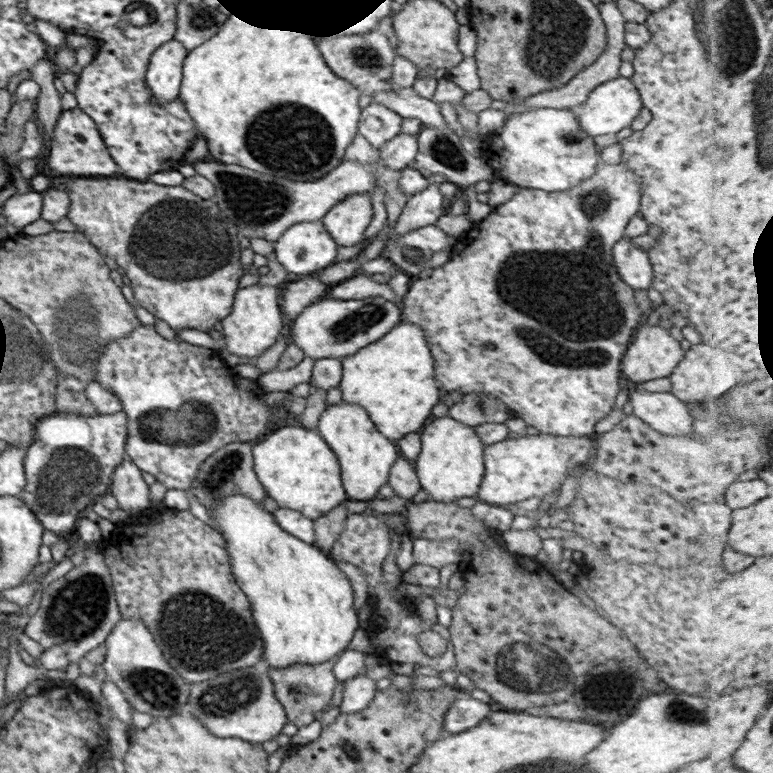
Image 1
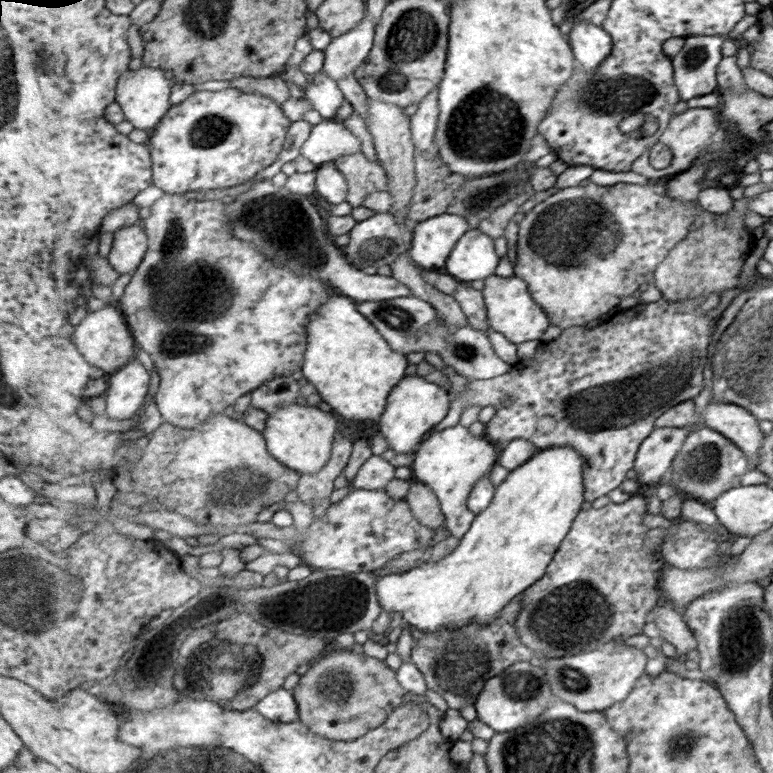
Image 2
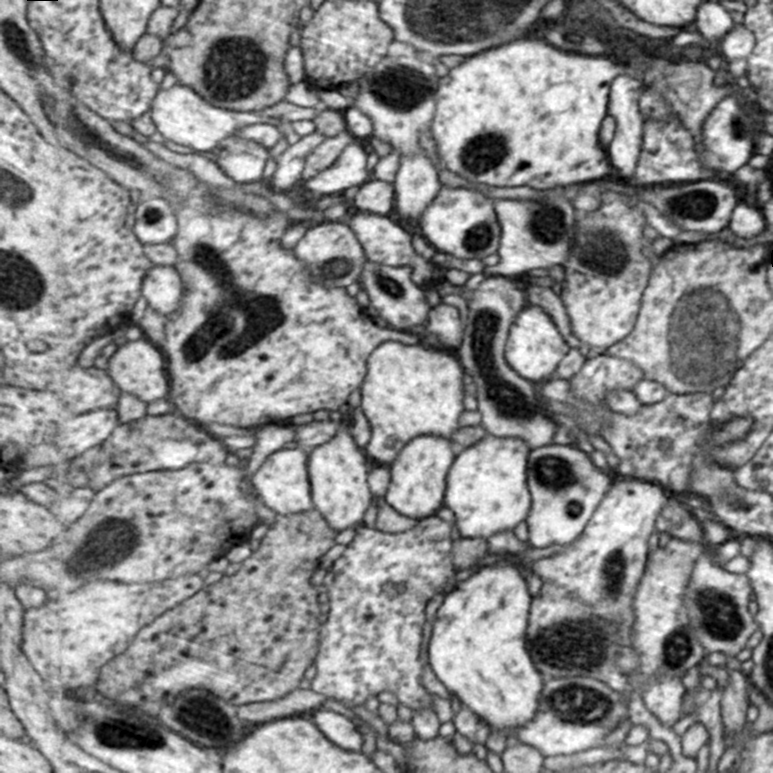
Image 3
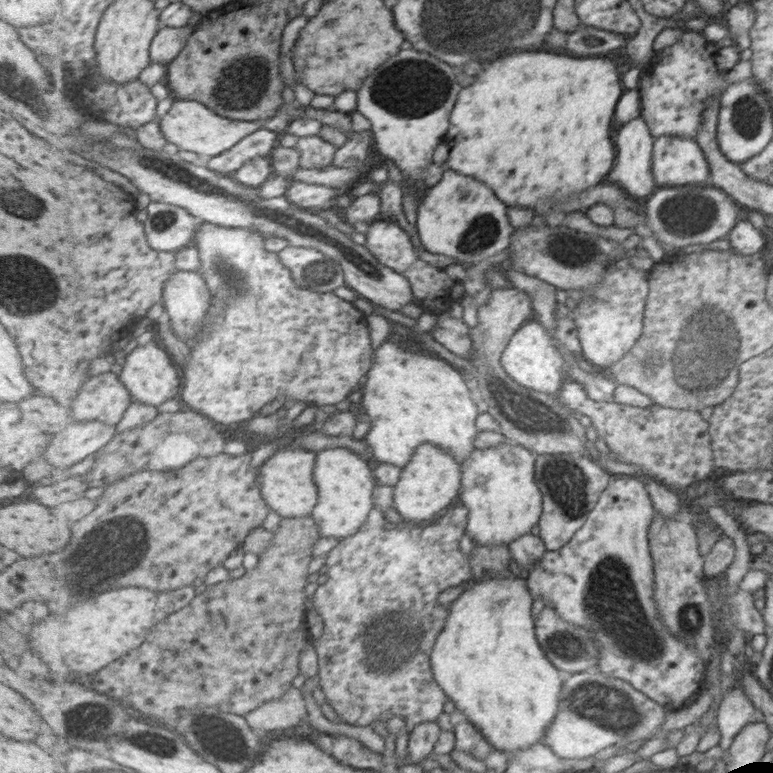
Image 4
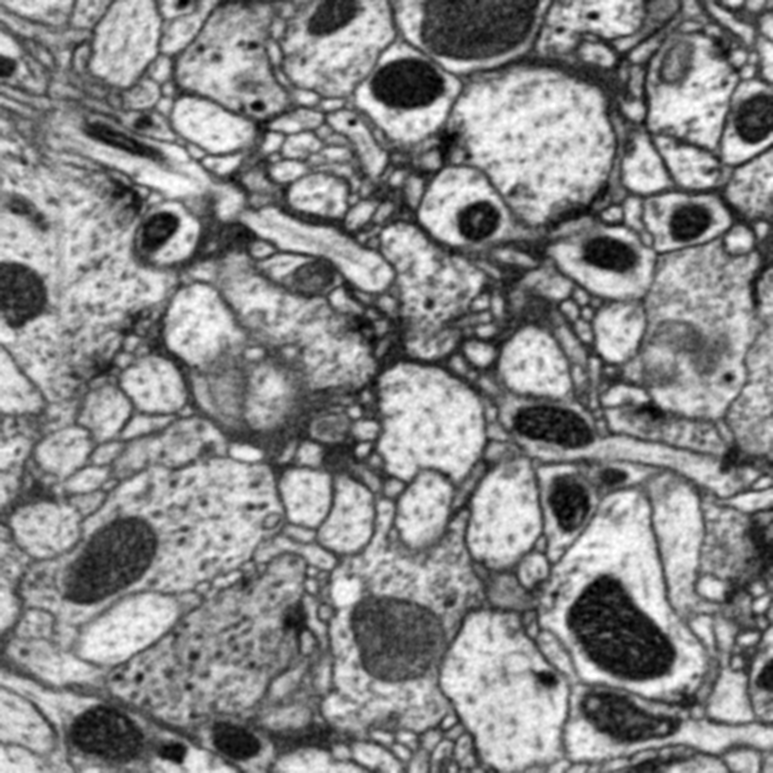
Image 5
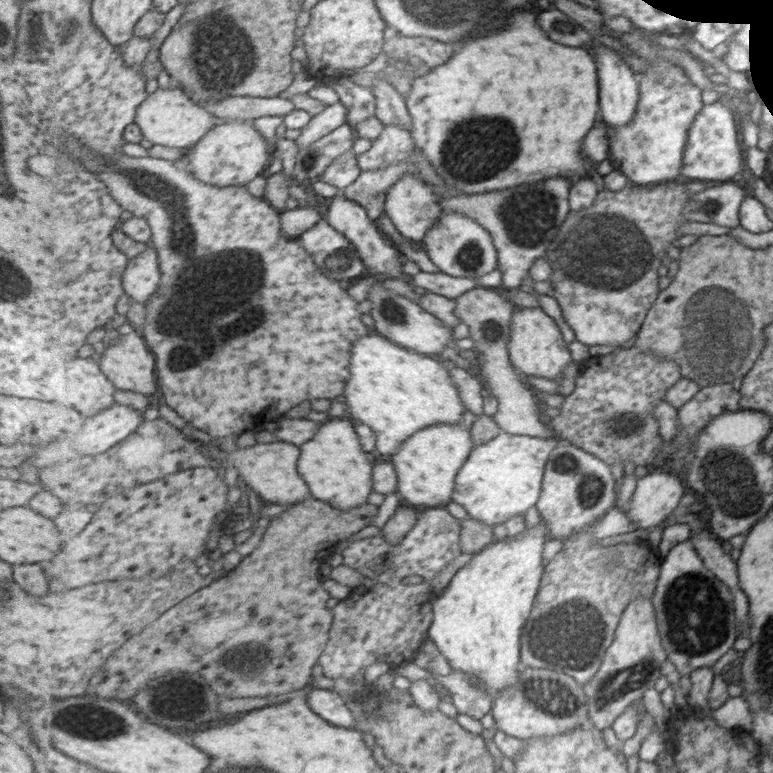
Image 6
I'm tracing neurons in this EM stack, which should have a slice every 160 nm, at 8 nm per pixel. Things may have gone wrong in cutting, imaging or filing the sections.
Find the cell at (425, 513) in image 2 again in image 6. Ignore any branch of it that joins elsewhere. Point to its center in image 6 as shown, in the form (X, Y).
(477, 536)

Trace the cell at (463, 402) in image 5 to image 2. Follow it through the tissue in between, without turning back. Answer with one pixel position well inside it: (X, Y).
(352, 365)

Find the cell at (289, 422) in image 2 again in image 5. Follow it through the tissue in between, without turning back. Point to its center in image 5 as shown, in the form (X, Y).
(351, 526)

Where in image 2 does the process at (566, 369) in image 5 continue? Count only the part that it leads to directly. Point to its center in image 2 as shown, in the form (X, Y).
(512, 311)

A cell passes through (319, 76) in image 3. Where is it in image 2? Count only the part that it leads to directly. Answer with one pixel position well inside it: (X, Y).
(344, 11)

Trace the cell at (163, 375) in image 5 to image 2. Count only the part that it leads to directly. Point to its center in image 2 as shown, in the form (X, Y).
(105, 339)

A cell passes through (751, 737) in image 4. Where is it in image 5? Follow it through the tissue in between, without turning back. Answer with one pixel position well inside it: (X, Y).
(744, 763)

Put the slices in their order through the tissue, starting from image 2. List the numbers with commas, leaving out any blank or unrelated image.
2, 1, 6, 3, 4, 5

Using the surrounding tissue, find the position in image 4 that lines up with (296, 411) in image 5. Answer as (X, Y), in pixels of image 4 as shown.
(292, 404)

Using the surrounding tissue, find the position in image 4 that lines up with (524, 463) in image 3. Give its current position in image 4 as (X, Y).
(528, 459)

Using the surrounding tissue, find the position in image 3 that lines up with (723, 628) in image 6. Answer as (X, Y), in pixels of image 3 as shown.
(739, 621)

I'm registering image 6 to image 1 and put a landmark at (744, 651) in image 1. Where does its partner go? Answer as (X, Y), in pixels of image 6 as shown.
(19, 654)

